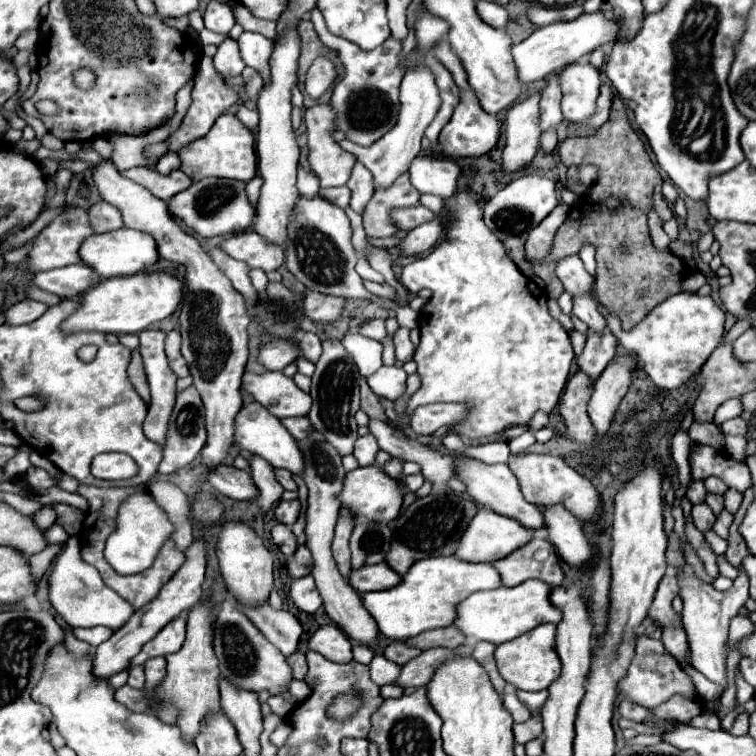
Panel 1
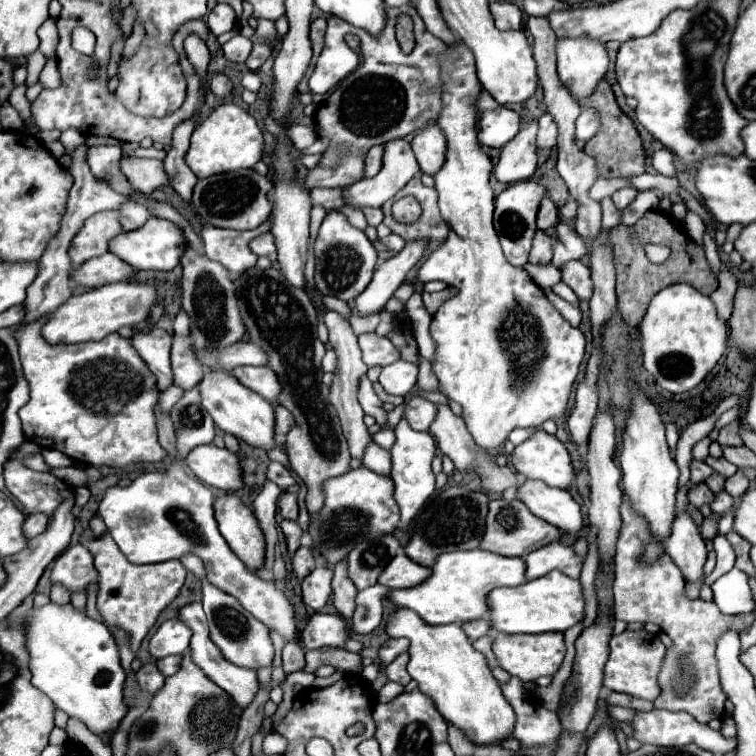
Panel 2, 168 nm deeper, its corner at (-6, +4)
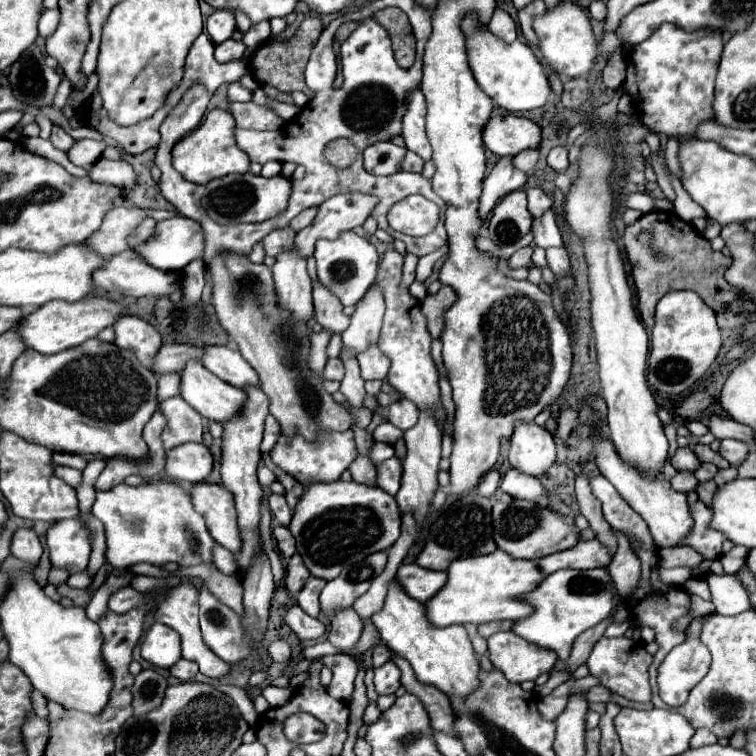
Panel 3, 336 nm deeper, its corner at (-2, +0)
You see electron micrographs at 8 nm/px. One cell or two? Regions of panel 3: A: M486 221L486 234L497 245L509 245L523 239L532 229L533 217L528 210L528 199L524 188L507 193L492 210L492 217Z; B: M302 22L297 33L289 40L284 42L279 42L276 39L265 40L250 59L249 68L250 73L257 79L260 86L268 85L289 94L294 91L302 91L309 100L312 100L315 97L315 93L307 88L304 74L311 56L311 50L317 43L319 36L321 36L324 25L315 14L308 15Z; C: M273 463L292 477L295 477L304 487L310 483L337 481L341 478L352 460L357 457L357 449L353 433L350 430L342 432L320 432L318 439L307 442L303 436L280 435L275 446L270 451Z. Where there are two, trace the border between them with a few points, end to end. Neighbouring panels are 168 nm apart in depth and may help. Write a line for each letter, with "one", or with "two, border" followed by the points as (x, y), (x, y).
A: one
B: one
C: one

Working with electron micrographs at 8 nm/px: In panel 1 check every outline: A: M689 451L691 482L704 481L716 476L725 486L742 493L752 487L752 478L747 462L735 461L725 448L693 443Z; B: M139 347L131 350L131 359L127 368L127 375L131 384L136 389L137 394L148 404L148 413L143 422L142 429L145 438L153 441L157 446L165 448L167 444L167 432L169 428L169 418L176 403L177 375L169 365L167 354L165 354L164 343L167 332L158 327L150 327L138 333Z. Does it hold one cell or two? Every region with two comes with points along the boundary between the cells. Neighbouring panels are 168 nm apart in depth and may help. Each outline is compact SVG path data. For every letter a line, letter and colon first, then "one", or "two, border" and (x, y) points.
A: one
B: two, border (138, 349), (149, 388), (149, 403)

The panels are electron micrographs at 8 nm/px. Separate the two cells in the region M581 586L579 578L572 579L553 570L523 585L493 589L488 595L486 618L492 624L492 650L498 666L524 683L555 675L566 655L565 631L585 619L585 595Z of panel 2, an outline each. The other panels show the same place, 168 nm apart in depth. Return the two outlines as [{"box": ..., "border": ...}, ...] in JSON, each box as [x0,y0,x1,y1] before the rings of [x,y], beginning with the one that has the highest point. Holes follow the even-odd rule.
[{"box":[486,570,585,635],"border":[[[553,570],[539,579],[525,582],[519,586],[503,586],[493,589],[488,595],[489,611],[486,618],[490,619],[493,635],[506,633],[516,634],[565,634],[567,629],[577,626],[585,619],[585,595],[579,578],[572,579],[565,573]]]},{"box":[493,633,566,683],"border":[[[499,633],[493,635],[493,654],[498,666],[505,669],[509,676],[522,679],[524,683],[535,683],[539,677],[552,676],[559,670],[566,655],[564,634],[516,634]]]}]

